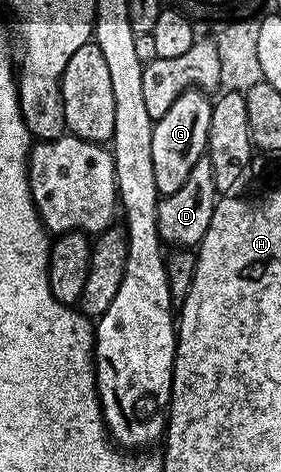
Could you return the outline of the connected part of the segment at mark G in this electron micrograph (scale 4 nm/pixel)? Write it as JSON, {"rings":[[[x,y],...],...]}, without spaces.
{"rings":[[[187,90],[177,100],[173,100],[173,108],[165,112],[165,116],[155,119],[153,128],[153,177],[157,179],[160,195],[172,194],[185,184],[189,172],[193,172],[193,164],[204,157],[209,136],[209,120],[211,119],[212,99],[202,90]]]}

